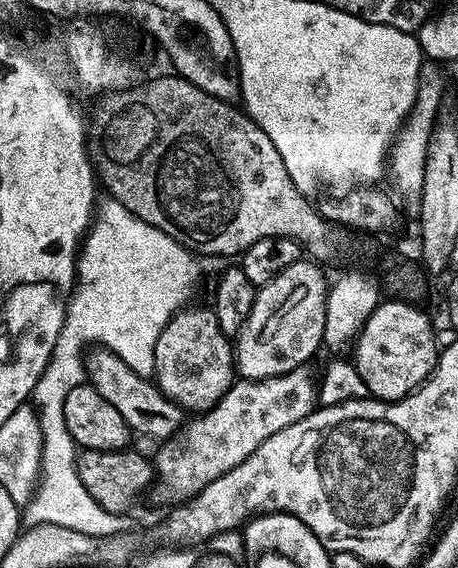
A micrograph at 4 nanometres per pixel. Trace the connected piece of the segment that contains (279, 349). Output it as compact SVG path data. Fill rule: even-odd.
M300 260L280 276L276 276L268 284L257 287L252 304L252 312L248 320L240 328L233 343L234 364L237 373L243 379L259 382L265 378L276 378L281 374L292 372L298 366L306 366L309 358L317 352L318 346L323 345L322 333L326 327L326 292L328 289L328 278L322 275L322 270L313 261Z

